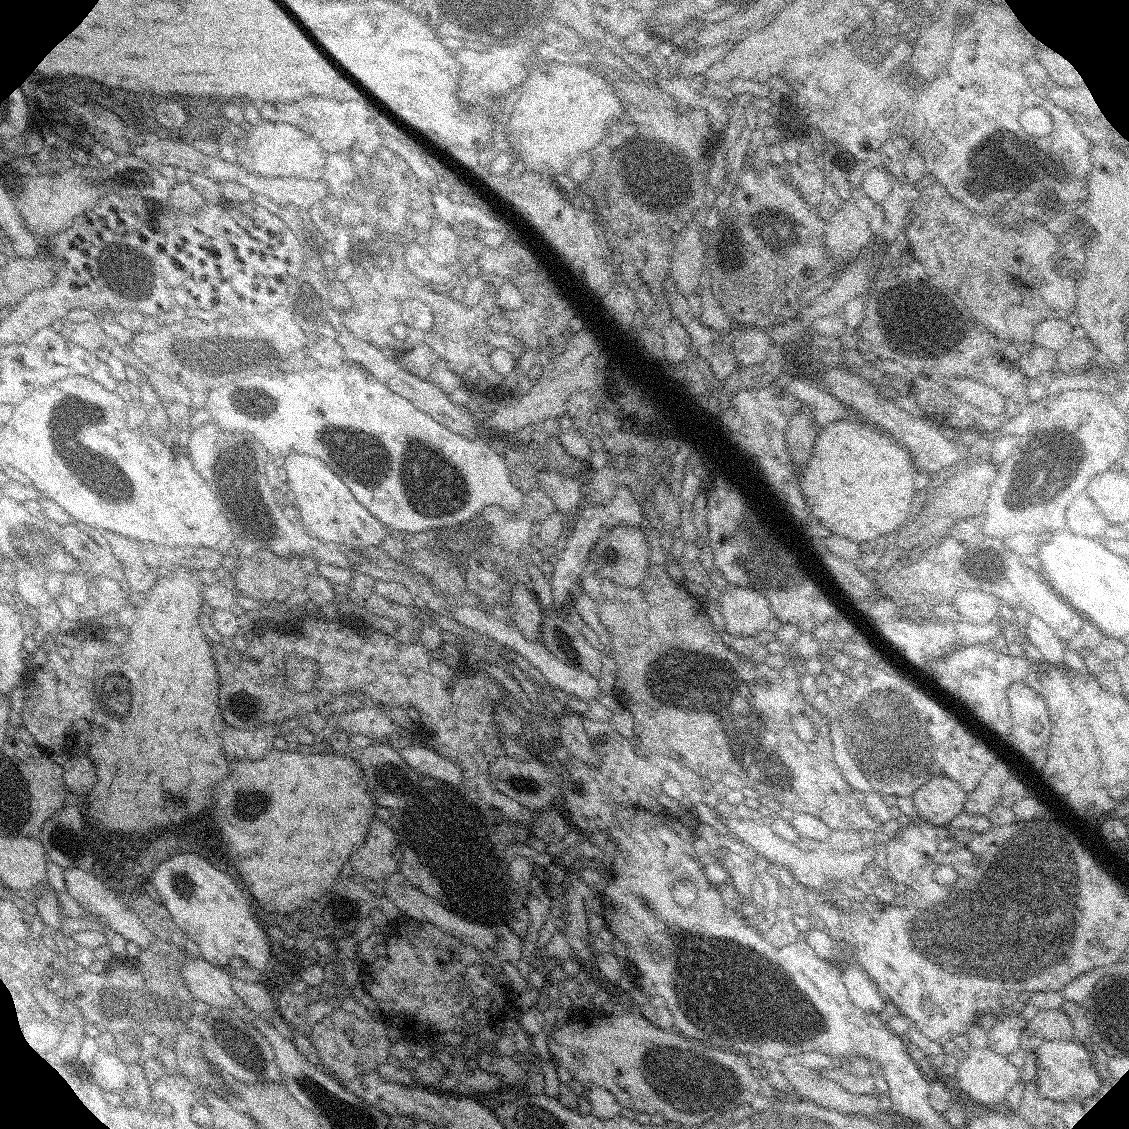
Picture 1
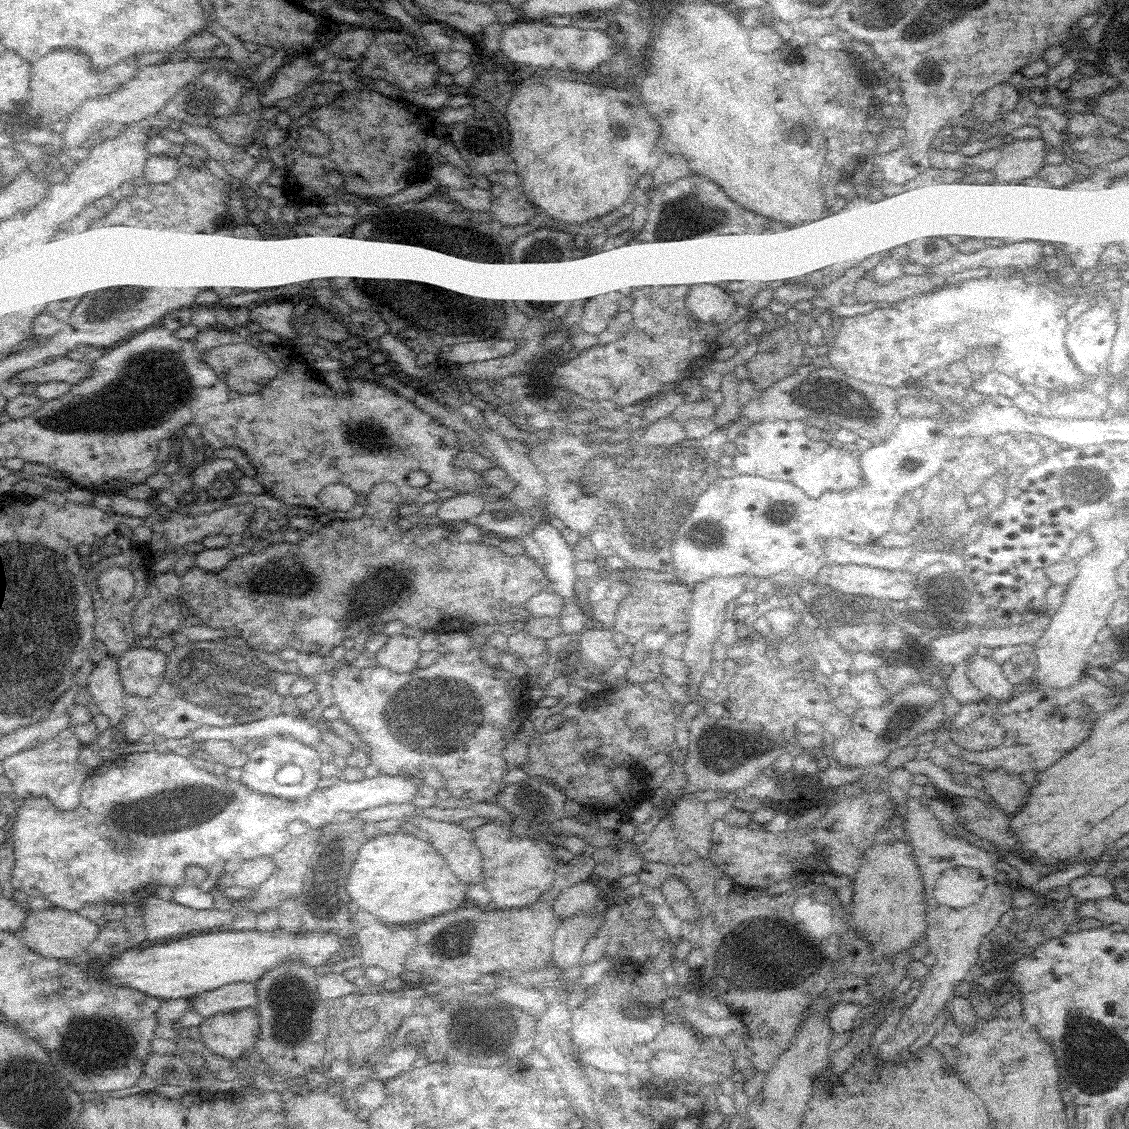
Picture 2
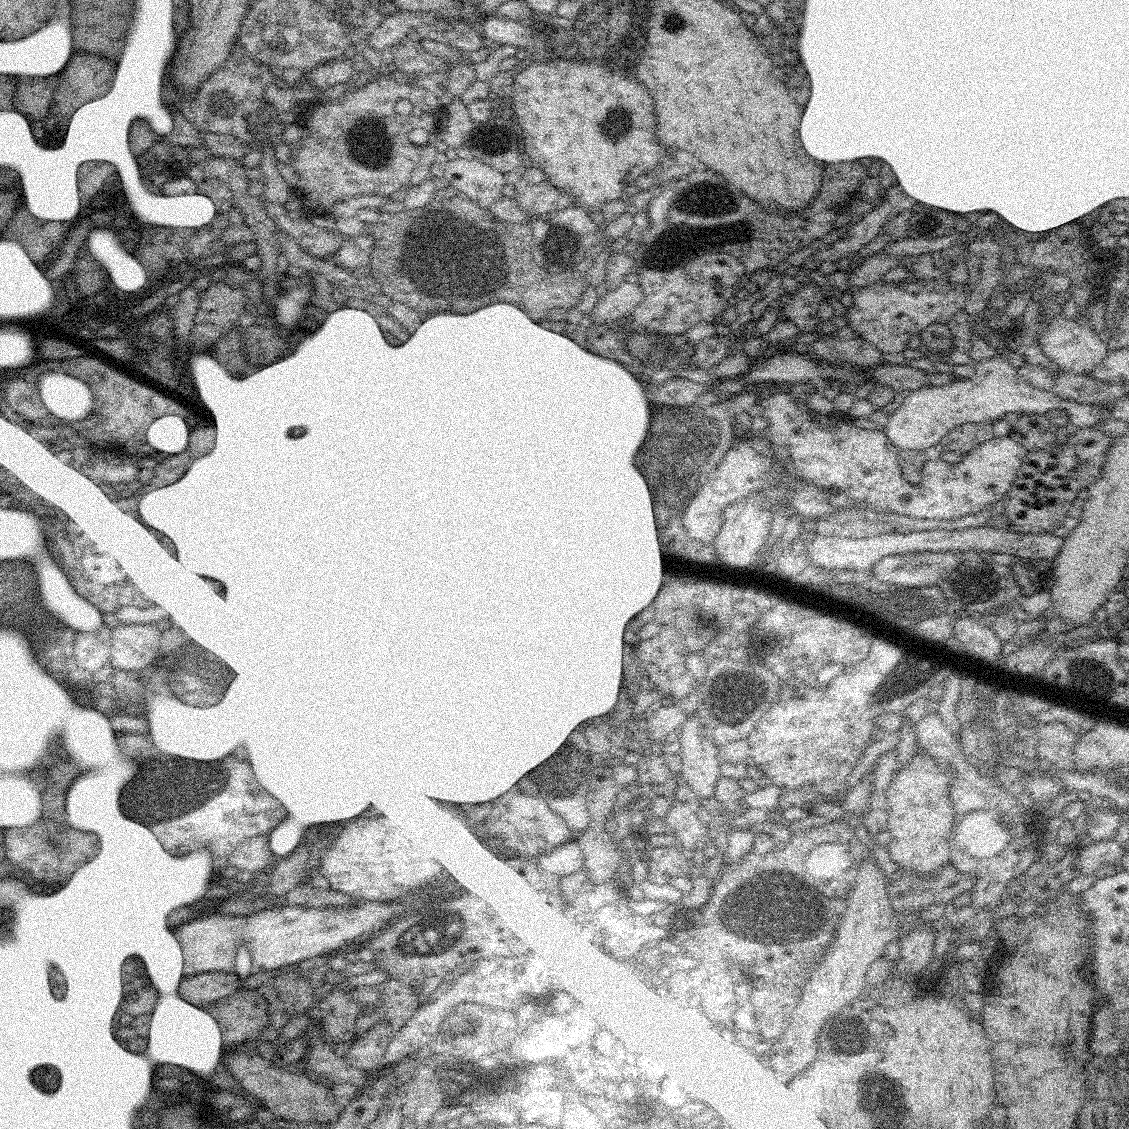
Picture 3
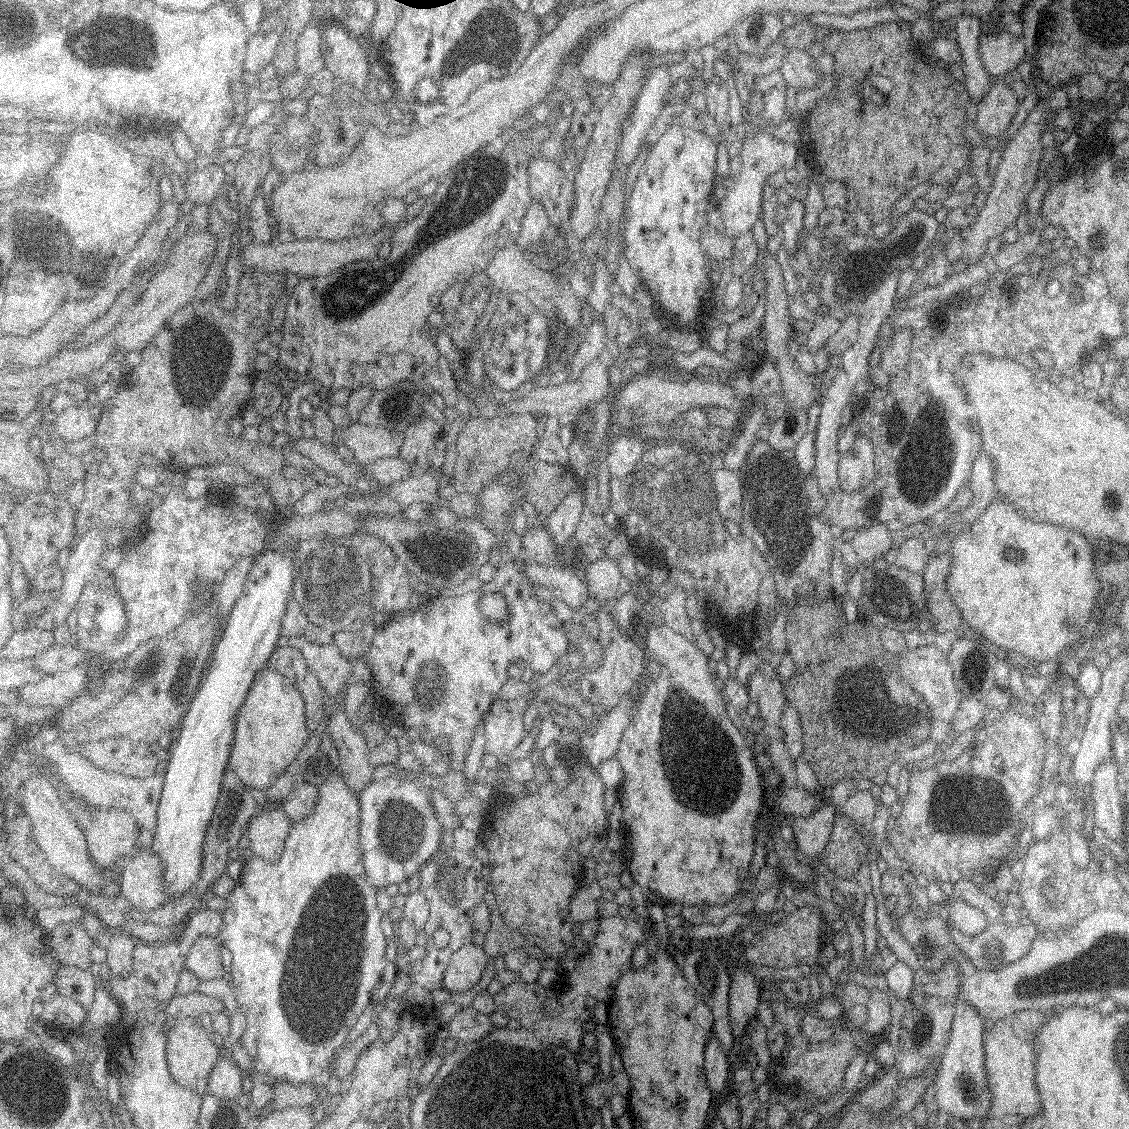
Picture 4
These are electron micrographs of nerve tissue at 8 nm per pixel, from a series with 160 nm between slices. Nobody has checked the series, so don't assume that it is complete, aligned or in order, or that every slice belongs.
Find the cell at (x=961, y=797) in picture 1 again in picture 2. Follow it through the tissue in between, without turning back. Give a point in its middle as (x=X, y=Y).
(x=142, y=672)

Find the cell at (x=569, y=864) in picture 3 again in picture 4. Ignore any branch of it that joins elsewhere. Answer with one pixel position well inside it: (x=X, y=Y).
(x=231, y=587)

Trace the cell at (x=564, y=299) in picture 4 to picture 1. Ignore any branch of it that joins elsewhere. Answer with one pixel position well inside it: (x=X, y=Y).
(x=444, y=246)

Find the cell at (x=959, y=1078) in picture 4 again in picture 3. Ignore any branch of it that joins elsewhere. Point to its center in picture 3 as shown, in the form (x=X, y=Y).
(x=179, y=133)

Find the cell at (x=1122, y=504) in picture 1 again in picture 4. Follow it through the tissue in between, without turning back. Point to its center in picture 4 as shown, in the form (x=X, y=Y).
(x=109, y=833)

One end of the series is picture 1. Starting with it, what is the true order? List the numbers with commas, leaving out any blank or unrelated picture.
1, 2, 3, 4

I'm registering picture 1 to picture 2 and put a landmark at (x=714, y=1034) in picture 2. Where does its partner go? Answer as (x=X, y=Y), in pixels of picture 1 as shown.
(x=756, y=155)

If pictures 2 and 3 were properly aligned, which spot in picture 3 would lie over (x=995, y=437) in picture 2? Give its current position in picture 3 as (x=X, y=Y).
(x=1000, y=413)

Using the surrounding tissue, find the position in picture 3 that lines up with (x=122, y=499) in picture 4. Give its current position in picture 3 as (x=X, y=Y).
(x=587, y=1022)

